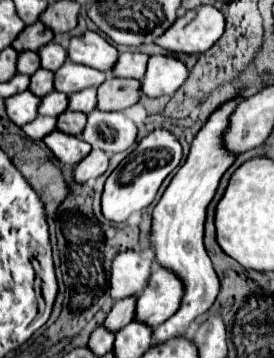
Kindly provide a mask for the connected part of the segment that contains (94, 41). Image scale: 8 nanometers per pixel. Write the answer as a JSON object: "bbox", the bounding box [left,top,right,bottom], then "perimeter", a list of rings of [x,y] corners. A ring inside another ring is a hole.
{"bbox":[66,31,118,75],"perimeter":[[[86,31],[82,37],[72,37],[66,51],[68,51],[68,59],[72,59],[74,63],[96,67],[108,75],[118,57],[116,47],[94,31]]]}

